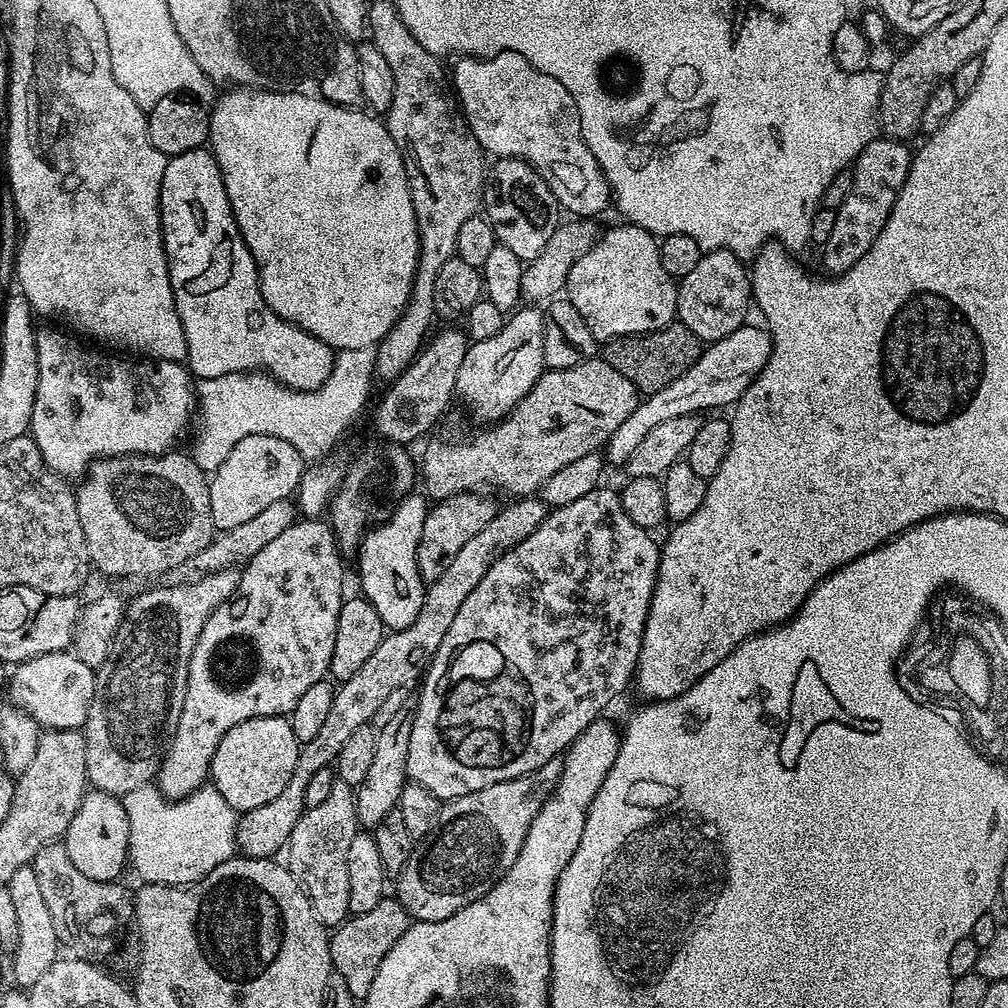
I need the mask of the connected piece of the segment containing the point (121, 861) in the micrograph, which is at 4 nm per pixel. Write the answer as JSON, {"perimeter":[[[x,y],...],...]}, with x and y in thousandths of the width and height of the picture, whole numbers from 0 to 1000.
{"perimeter":[[[84,785],[73,812],[69,812],[69,819],[62,835],[65,839],[65,847],[69,847],[69,855],[73,855],[85,871],[115,873],[118,865],[125,861],[129,835],[129,812],[125,812],[122,793],[110,790],[108,786]]]}

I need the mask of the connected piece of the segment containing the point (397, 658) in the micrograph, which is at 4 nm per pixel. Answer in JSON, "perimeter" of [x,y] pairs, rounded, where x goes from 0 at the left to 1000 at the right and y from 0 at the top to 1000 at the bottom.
{"perimeter":[[[532,490],[508,494],[503,499],[501,504],[497,503],[493,507],[490,514],[486,514],[486,518],[482,518],[482,522],[478,522],[478,526],[474,526],[474,530],[470,530],[470,534],[466,534],[466,538],[462,538],[462,542],[458,542],[458,546],[454,546],[454,550],[450,550],[450,555],[446,558],[446,562],[442,562],[438,573],[428,576],[422,582],[419,605],[415,605],[415,613],[411,613],[411,617],[407,617],[407,621],[386,626],[375,641],[375,645],[371,645],[371,649],[367,649],[367,653],[363,653],[363,657],[355,665],[355,669],[351,669],[351,673],[340,676],[333,683],[331,696],[327,696],[327,705],[325,705],[323,716],[315,723],[315,729],[313,732],[308,732],[308,736],[299,741],[296,748],[296,760],[292,760],[292,768],[288,772],[288,776],[284,776],[284,784],[280,784],[280,788],[276,788],[276,792],[272,792],[272,796],[264,796],[264,800],[256,800],[237,811],[236,821],[240,826],[241,848],[270,851],[275,848],[274,844],[277,841],[279,844],[285,838],[296,812],[302,807],[304,779],[308,776],[308,771],[314,764],[329,762],[339,740],[347,732],[347,728],[351,728],[351,724],[362,721],[368,716],[371,708],[375,708],[375,700],[379,700],[379,696],[383,696],[383,692],[387,692],[387,688],[391,688],[391,685],[405,681],[405,678],[413,670],[414,674],[422,666],[429,648],[435,645],[435,641],[438,641],[438,633],[442,633],[442,625],[446,625],[446,617],[450,617],[450,612],[454,609],[454,601],[458,601],[458,597],[462,597],[462,589],[466,589],[466,585],[470,585],[470,581],[474,581],[474,577],[478,577],[482,565],[486,565],[486,562],[496,551],[505,548],[514,538],[518,538],[518,534],[524,534],[544,513],[546,507],[544,501],[539,500],[535,491]]]}

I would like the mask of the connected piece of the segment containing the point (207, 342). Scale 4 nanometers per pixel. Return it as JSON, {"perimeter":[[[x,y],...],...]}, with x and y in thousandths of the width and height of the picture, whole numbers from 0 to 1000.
{"perimeter":[[[205,146],[185,149],[185,153],[168,158],[165,173],[161,173],[159,227],[169,268],[169,284],[173,288],[177,315],[185,331],[186,360],[191,374],[207,377],[233,369],[261,367],[283,385],[293,385],[296,389],[312,389],[321,382],[329,370],[331,346],[284,319],[272,312],[268,304],[264,304],[258,291],[254,261],[234,223],[216,161]]]}

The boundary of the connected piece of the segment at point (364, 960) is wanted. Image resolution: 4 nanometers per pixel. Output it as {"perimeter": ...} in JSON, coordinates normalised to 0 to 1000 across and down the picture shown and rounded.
{"perimeter":[[[382,891],[375,895],[375,899],[363,903],[363,907],[346,908],[345,912],[328,926],[325,938],[329,962],[339,966],[347,986],[351,986],[354,994],[361,993],[363,986],[367,986],[367,977],[371,974],[371,966],[375,966],[375,958],[379,958],[379,950],[383,950],[387,938],[395,935],[397,928],[405,922],[406,916],[406,907],[397,898],[397,894]]]}

